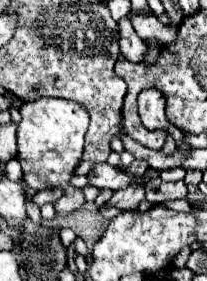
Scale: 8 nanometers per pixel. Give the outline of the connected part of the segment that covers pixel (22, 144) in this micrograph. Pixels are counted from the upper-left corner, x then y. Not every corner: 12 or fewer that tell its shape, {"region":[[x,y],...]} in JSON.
{"region":[[67,99],[23,103],[17,159],[31,189],[65,185],[55,203],[85,203],[69,185],[89,113]]}

